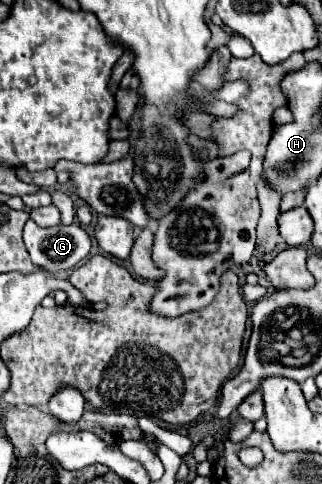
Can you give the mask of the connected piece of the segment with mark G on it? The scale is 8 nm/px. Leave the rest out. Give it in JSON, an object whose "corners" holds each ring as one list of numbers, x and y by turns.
{"corners":[[27,220,23,228,23,242,35,266,57,274,59,270,73,268,91,250,89,234,79,224,59,224,41,228,33,220]]}

